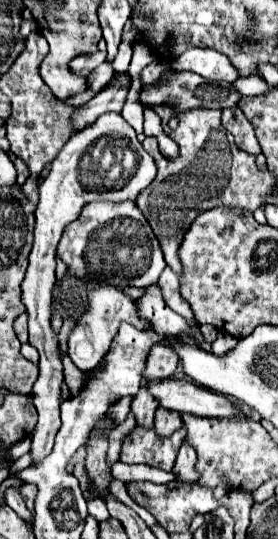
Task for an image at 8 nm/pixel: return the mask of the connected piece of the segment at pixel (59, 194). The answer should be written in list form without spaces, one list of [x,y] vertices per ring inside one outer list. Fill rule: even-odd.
[[[104,113],[94,123],[78,131],[62,151],[52,161],[48,177],[40,183],[40,203],[36,209],[36,227],[34,227],[34,247],[30,253],[30,265],[26,279],[22,283],[24,305],[28,313],[30,343],[40,353],[40,377],[32,389],[32,403],[38,409],[38,423],[32,431],[32,465],[42,461],[52,453],[54,437],[62,427],[60,403],[62,403],[62,385],[64,385],[64,367],[62,353],[58,343],[58,333],[52,329],[52,289],[56,281],[56,245],[60,241],[62,229],[80,215],[82,205],[90,201],[134,201],[142,189],[146,189],[156,177],[156,163],[136,139],[136,131],[130,123],[124,121],[118,113]],[[126,159],[126,173],[122,161]]]

